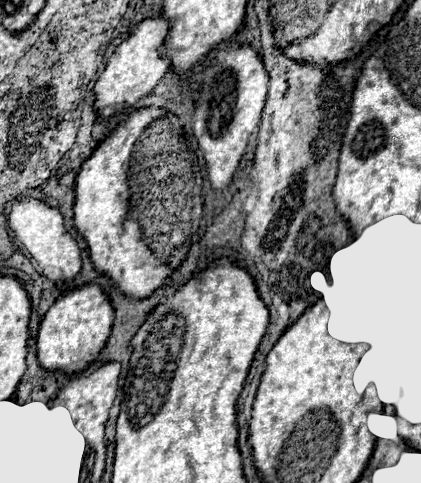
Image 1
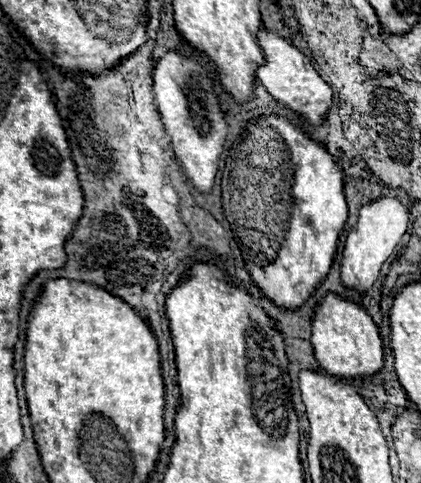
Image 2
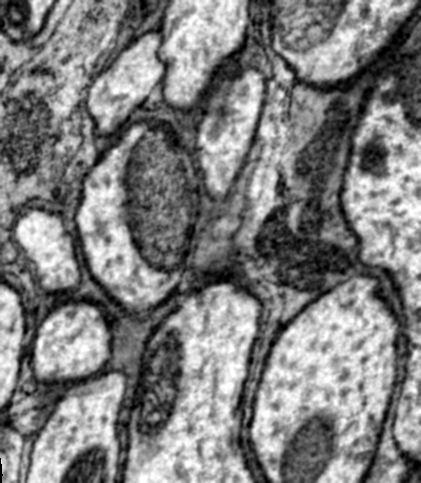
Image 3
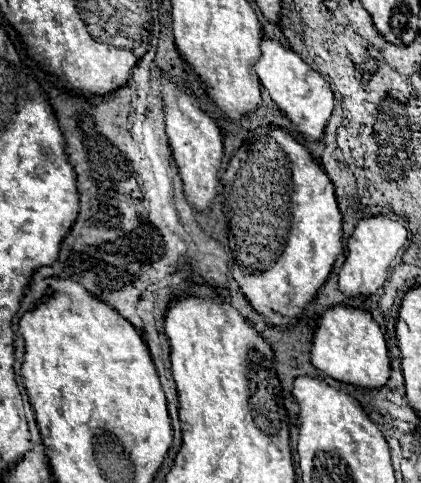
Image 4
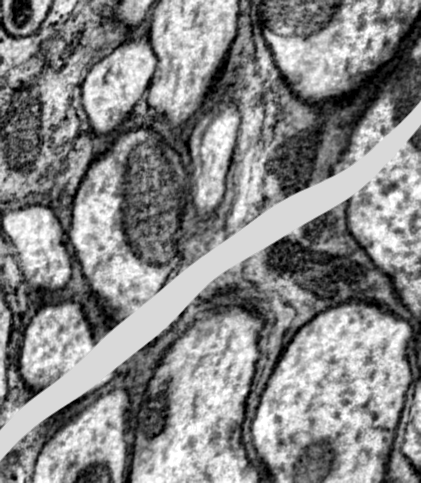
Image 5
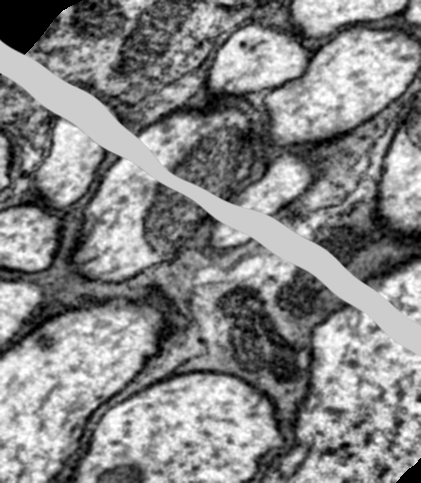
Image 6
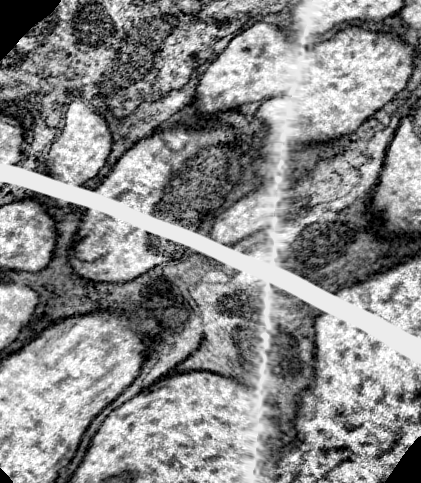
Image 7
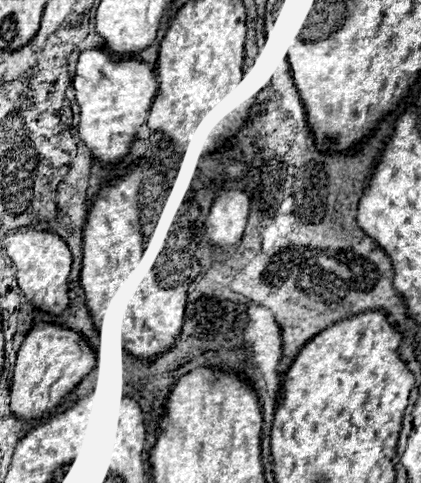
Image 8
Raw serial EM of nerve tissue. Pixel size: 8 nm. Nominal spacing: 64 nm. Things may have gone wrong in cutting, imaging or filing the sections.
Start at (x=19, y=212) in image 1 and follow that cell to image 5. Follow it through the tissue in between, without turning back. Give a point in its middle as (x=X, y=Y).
(x=37, y=233)

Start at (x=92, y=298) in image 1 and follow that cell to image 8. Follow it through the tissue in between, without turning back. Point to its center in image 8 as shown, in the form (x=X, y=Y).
(x=51, y=361)

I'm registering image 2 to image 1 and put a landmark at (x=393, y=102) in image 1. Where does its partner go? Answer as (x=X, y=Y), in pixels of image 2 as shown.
(x=16, y=112)

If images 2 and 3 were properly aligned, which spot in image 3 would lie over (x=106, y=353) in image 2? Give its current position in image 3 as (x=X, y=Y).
(x=316, y=354)

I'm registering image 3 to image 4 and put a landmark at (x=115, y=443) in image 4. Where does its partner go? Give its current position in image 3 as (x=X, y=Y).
(x=305, y=443)

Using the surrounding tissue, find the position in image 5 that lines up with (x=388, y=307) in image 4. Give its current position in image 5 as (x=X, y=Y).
(x=20, y=297)

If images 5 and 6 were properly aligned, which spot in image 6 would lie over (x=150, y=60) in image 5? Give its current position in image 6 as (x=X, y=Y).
(x=302, y=66)

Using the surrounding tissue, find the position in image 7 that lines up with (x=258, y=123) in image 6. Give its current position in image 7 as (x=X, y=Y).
(x=256, y=130)

